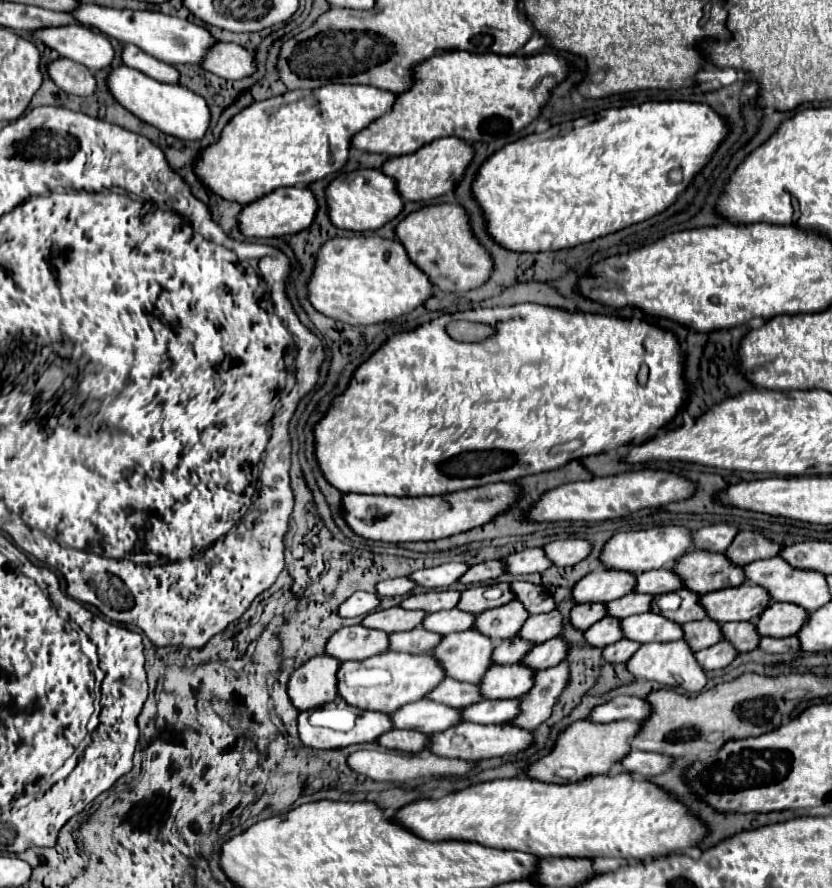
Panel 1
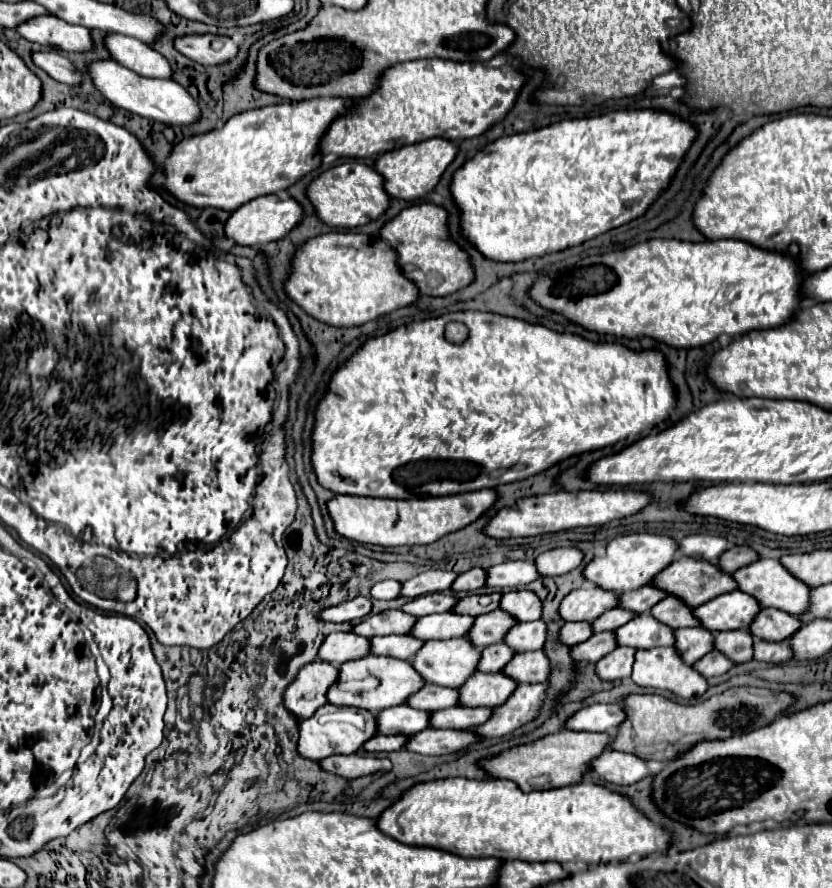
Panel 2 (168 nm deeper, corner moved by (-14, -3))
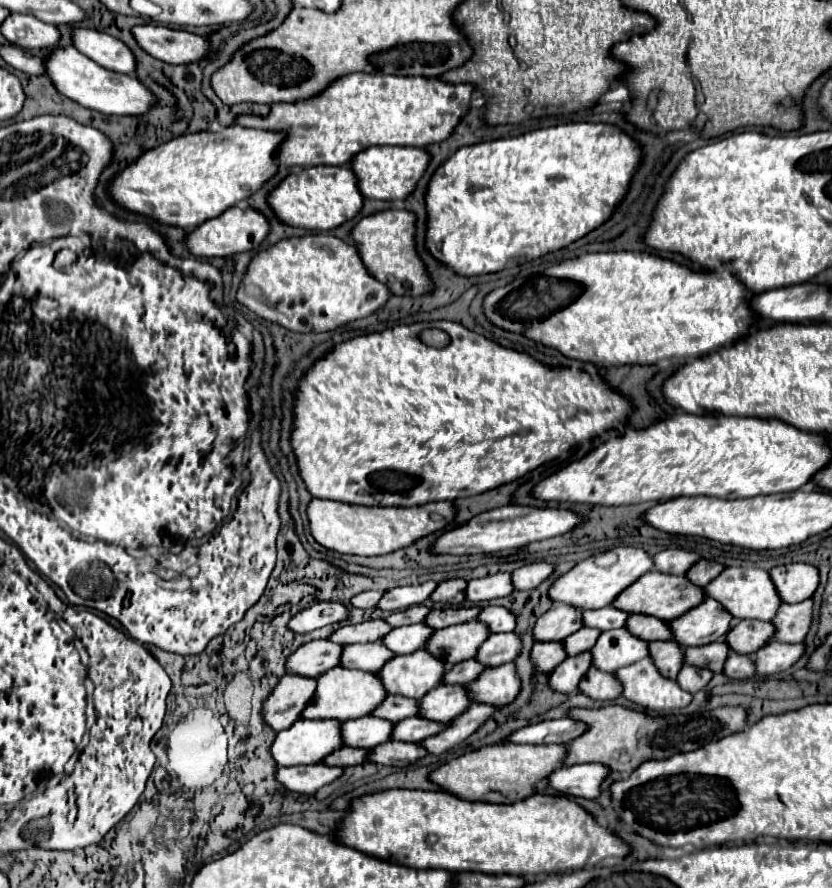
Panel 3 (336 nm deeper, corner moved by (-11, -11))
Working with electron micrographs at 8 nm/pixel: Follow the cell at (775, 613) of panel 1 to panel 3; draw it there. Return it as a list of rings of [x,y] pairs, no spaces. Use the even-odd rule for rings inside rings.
[[[739,621],[727,635],[727,645],[737,653],[751,655],[765,647],[775,635],[775,625],[765,621]]]

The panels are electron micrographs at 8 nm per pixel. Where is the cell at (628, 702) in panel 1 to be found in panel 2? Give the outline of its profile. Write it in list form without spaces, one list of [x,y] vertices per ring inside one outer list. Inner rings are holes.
[[[618,703],[612,705],[590,705],[576,711],[566,723],[564,729],[570,731],[596,731],[596,733],[610,733],[624,721],[624,711]]]

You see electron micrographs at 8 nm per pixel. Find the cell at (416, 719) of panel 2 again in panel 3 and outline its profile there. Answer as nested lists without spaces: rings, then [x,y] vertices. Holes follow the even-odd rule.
[[[359,717],[353,721],[345,721],[341,725],[341,733],[345,735],[347,747],[361,747],[361,749],[373,749],[385,741],[391,739],[395,723],[381,719],[381,717]]]

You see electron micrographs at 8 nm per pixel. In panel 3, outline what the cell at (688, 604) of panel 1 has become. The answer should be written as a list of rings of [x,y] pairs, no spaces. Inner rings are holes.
[[[641,613],[629,615],[627,629],[637,637],[645,637],[645,641],[673,639],[673,631],[671,631],[669,623],[653,617],[653,615],[641,615]]]

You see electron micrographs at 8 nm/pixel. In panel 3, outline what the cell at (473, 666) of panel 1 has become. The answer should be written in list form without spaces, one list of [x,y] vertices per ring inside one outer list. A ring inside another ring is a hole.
[[[419,649],[409,655],[393,657],[393,661],[379,671],[379,677],[389,693],[421,699],[443,681],[445,669],[445,661],[433,657],[427,649]]]

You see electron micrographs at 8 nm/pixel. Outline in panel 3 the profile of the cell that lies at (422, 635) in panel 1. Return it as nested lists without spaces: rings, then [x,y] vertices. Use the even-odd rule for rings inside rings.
[[[381,641],[373,645],[345,645],[341,655],[341,667],[377,673],[393,657],[395,653],[391,649],[385,649]]]

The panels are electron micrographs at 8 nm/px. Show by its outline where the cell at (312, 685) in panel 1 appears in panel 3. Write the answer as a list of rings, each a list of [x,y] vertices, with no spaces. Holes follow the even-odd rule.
[[[285,673],[277,683],[273,693],[263,703],[265,721],[275,729],[289,729],[295,721],[299,721],[301,711],[311,701],[317,689],[317,681],[303,675]]]

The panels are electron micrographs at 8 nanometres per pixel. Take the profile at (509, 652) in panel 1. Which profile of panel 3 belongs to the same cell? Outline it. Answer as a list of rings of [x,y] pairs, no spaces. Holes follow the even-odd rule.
[[[477,659],[461,661],[461,663],[453,665],[453,667],[449,667],[449,673],[445,673],[445,681],[443,683],[471,685],[473,681],[477,681],[477,677],[483,673],[483,669],[487,669],[487,665],[483,665]]]

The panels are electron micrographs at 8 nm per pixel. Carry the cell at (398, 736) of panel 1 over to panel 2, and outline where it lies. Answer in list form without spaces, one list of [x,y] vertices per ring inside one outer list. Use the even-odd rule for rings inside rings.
[[[376,735],[372,741],[364,743],[364,751],[368,753],[378,753],[378,751],[398,751],[406,743],[406,737],[386,737],[386,735]]]

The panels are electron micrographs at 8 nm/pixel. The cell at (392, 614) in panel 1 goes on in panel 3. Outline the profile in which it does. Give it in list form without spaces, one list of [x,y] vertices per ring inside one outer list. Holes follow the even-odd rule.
[[[377,619],[377,621],[365,621],[365,623],[359,623],[359,625],[345,625],[341,629],[337,629],[329,639],[333,643],[339,643],[339,645],[351,645],[351,643],[369,643],[369,641],[381,641],[393,627],[383,621],[383,619]]]

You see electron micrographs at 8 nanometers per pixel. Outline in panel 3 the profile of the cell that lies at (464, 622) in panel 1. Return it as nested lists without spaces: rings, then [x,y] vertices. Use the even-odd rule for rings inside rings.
[[[427,623],[397,627],[397,629],[393,629],[393,633],[389,633],[389,637],[385,637],[383,645],[393,649],[397,655],[405,655],[405,653],[413,653],[417,649],[423,649],[433,633],[435,633],[435,629],[431,629]]]

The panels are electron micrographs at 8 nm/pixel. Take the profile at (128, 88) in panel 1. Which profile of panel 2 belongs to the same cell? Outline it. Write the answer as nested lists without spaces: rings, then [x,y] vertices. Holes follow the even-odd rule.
[[[106,59],[106,61],[94,61],[88,65],[88,75],[94,83],[94,87],[114,105],[120,109],[126,109],[130,113],[136,113],[140,117],[152,119],[152,121],[162,121],[168,125],[188,125],[198,121],[200,109],[198,103],[190,97],[190,93],[178,85],[172,79],[150,79],[142,77],[128,67]]]

